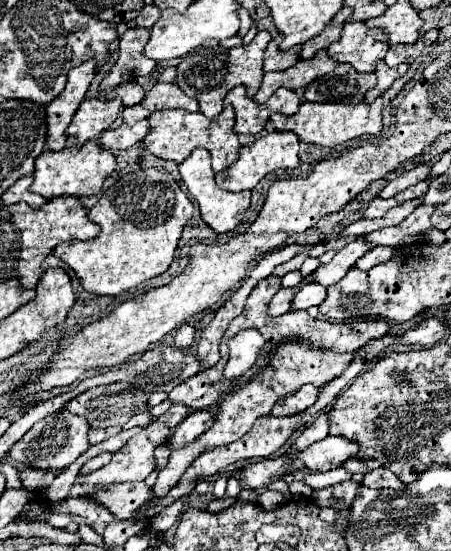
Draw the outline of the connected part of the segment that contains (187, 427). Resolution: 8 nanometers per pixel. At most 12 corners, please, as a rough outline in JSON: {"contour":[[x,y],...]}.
{"contour":[[194,411],[166,441],[180,449],[208,431],[214,417],[210,411]]}

